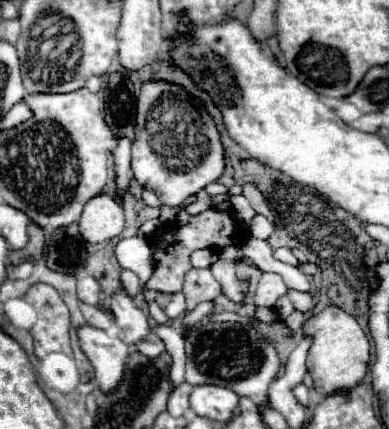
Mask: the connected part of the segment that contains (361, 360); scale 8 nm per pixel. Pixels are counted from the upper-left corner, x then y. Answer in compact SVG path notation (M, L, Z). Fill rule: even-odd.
M326 307L322 313L310 317L304 323L304 333L314 337L306 367L314 377L314 389L318 393L330 395L338 389L352 389L362 381L366 375L366 365L370 361L370 343L352 315L344 313L338 307Z

